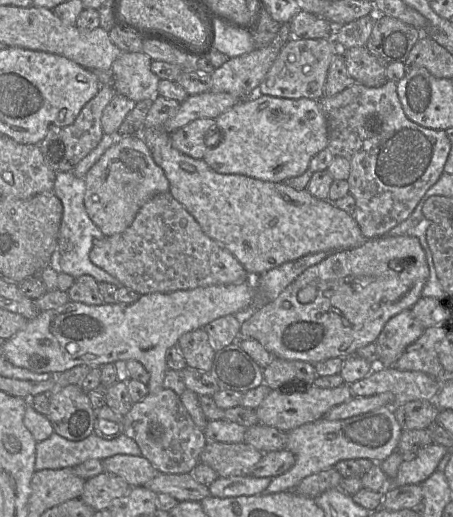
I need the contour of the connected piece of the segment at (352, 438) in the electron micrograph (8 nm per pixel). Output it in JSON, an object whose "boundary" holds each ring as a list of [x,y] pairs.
{"boundary":[[[390,406],[342,420],[321,419],[301,425],[287,433],[285,449],[295,456],[294,465],[284,474],[272,478],[263,494],[294,490],[306,477],[334,468],[342,460],[369,459],[380,463],[396,451],[403,430]]]}

